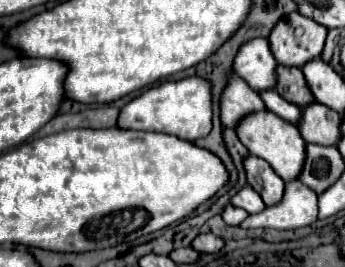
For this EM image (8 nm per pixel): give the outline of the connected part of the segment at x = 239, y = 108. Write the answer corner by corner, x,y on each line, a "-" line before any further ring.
236,73
230,75
226,87
228,89
224,89
222,101
220,101
220,119
222,119
224,127
236,129
238,123
242,121
242,117
246,117
250,113
266,111
266,105
264,105
264,101
260,101
258,93
252,91
248,87
248,83
244,79
240,79

